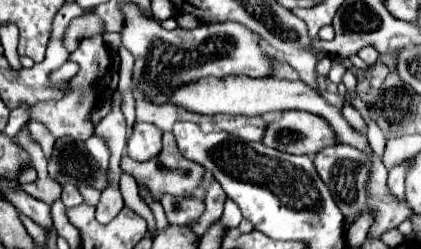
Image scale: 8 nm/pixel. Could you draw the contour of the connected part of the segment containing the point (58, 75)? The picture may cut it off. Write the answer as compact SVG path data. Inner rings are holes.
M66 61L62 67L58 67L56 71L52 71L52 73L50 73L50 81L52 81L52 83L62 83L62 81L70 79L72 75L76 75L76 71L78 71L76 63Z

